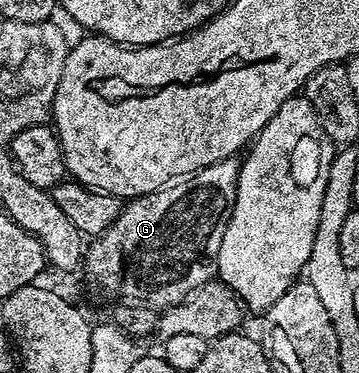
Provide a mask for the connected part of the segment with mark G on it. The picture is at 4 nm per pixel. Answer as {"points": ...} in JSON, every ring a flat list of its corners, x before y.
{"points":[[228,157,190,177,147,193,145,197,131,198,121,208,116,222,105,233,99,234,93,245,91,242,87,246,82,262,83,272,88,272,89,279,108,297,121,297,127,303,147,303,156,311,184,304,184,300,196,289,217,276,218,247,222,247,226,223,230,223,234,215,240,168,241,162,236,157]]}

